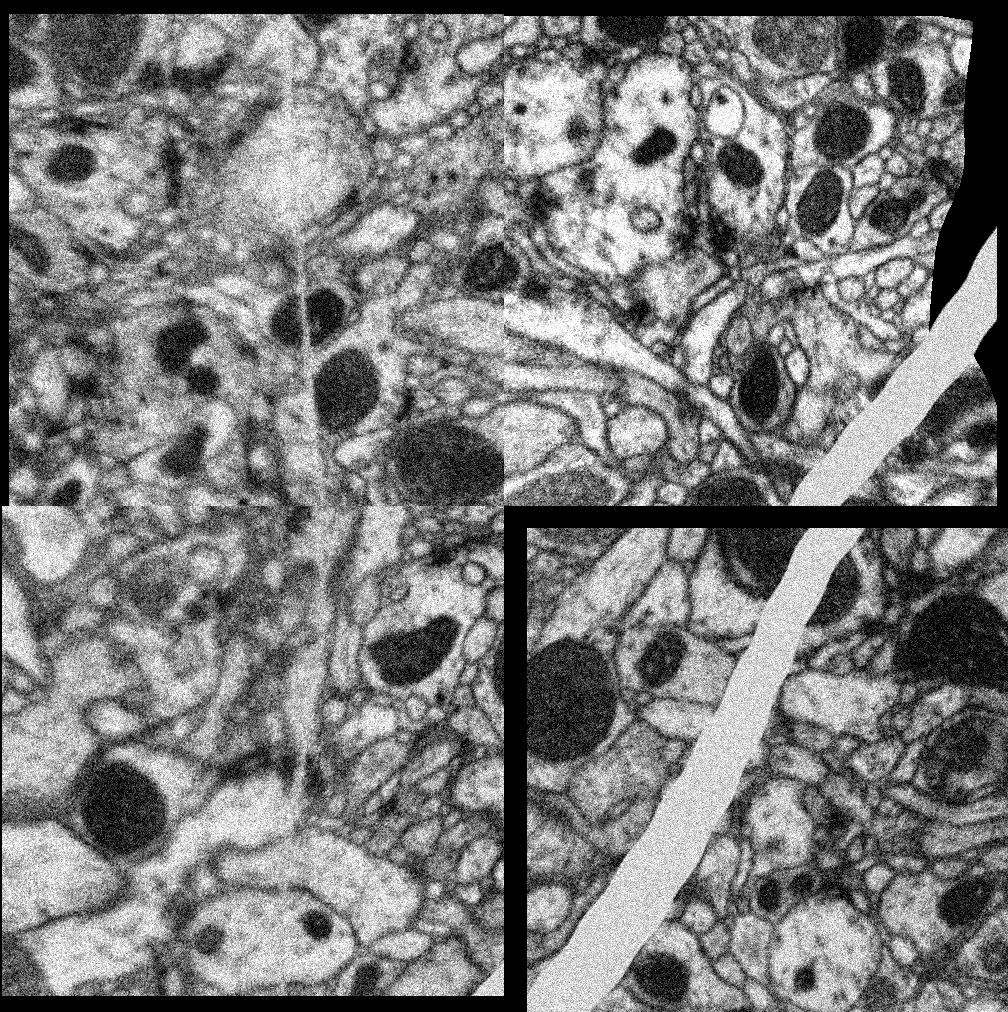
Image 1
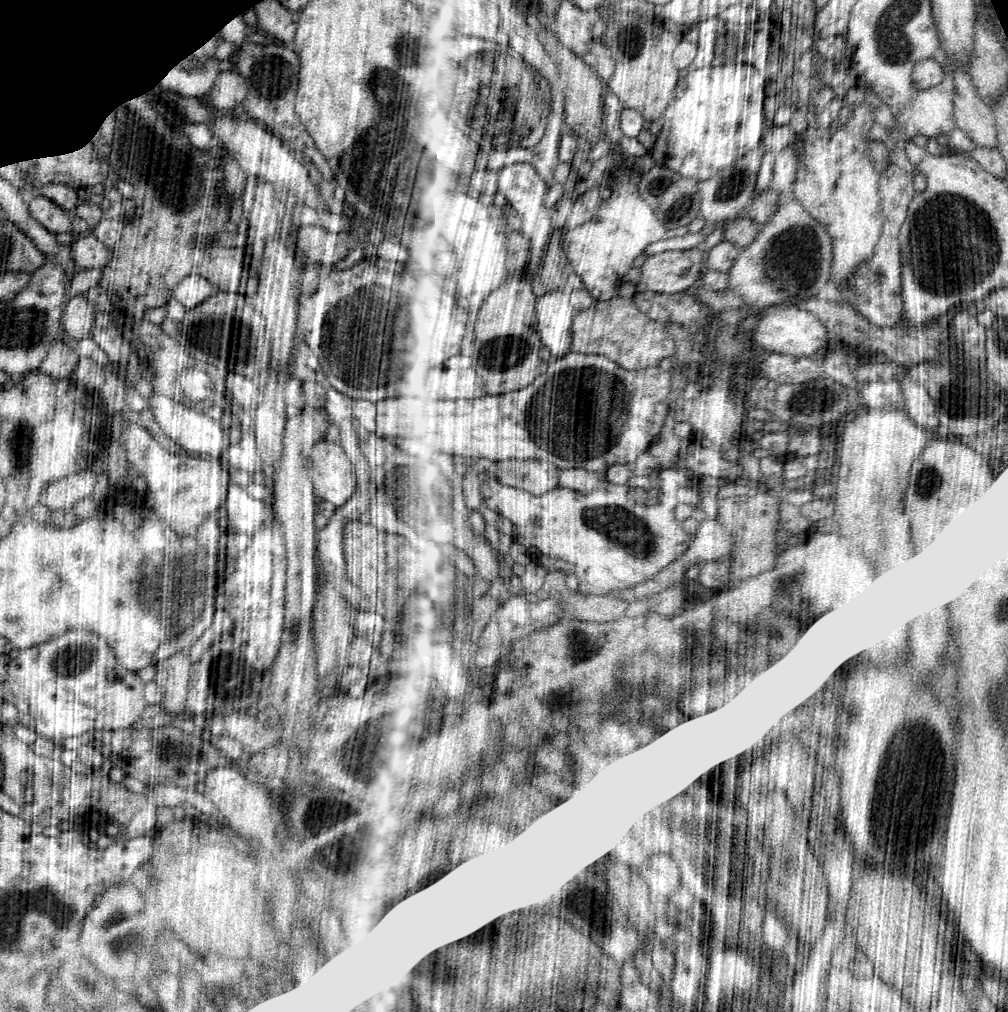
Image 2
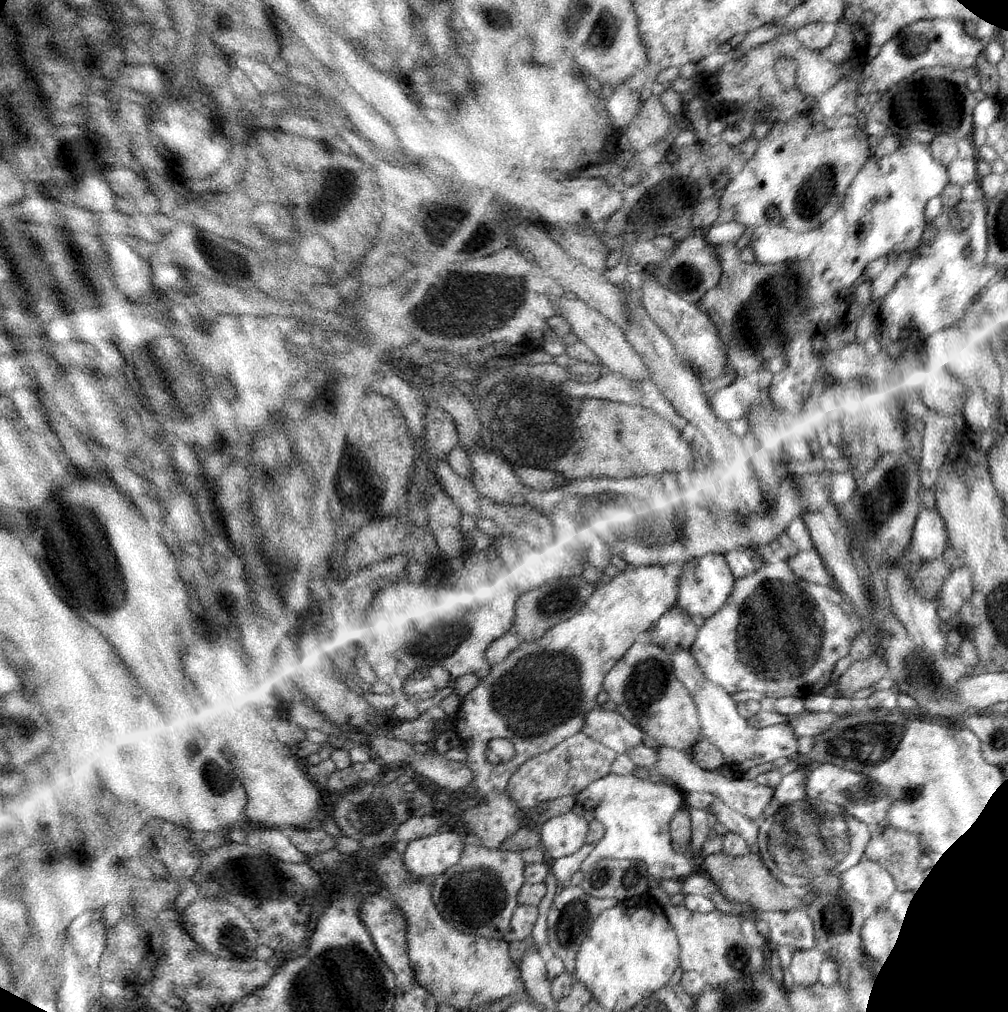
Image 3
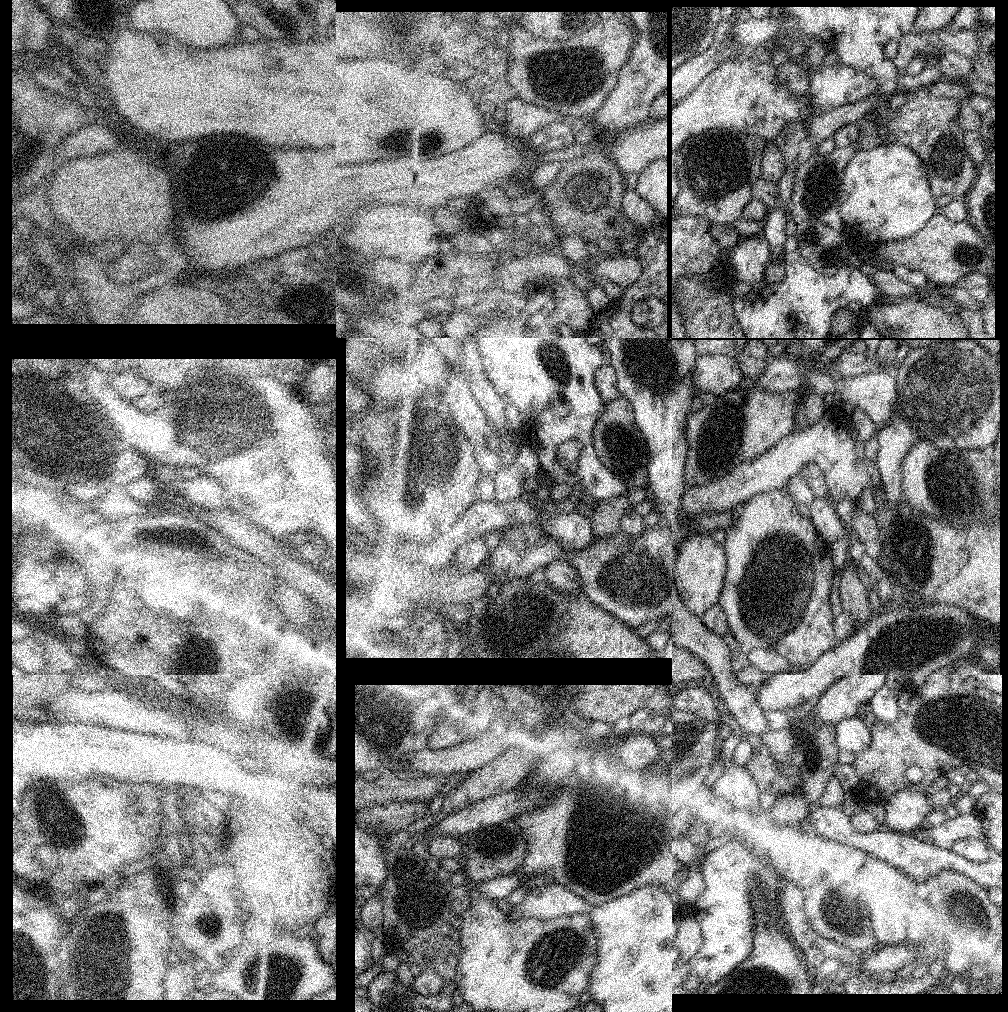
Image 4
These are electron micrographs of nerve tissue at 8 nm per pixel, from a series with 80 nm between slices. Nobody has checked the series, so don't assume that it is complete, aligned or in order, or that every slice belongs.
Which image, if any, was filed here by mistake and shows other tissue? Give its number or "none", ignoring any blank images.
none

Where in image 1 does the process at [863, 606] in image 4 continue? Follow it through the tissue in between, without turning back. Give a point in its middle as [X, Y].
[901, 533]

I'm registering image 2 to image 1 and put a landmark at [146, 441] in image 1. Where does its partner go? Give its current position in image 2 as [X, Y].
[585, 949]

